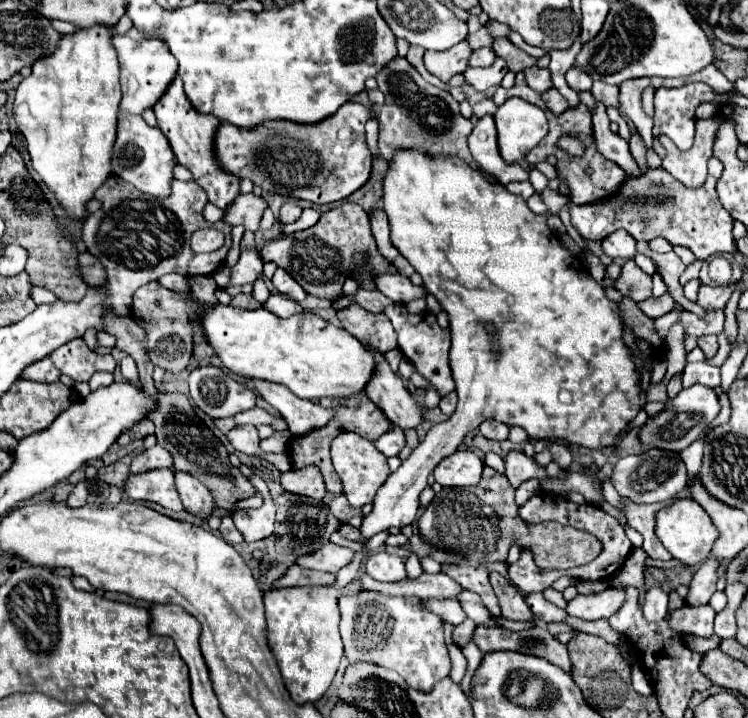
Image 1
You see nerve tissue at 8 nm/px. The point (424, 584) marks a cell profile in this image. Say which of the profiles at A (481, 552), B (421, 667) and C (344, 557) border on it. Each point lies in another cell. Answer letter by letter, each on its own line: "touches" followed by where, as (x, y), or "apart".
A: apart
B: touches (394, 595)
C: apart

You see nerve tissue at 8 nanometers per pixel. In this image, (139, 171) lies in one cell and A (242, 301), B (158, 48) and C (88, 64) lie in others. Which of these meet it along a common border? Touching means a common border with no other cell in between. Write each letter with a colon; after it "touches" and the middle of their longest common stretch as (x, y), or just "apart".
A: apart
B: touches (130, 112)
C: touches (113, 143)

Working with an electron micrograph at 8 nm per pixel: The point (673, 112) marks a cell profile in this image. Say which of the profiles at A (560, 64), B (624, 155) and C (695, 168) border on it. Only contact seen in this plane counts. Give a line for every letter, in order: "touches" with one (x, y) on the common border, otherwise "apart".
A: apart
B: apart
C: touches (692, 142)

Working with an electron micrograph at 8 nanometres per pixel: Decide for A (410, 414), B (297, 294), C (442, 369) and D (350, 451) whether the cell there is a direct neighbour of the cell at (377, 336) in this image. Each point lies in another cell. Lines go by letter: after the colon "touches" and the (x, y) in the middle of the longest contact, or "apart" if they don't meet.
A: touches (375, 347)
B: apart
C: touches (392, 327)
D: apart

